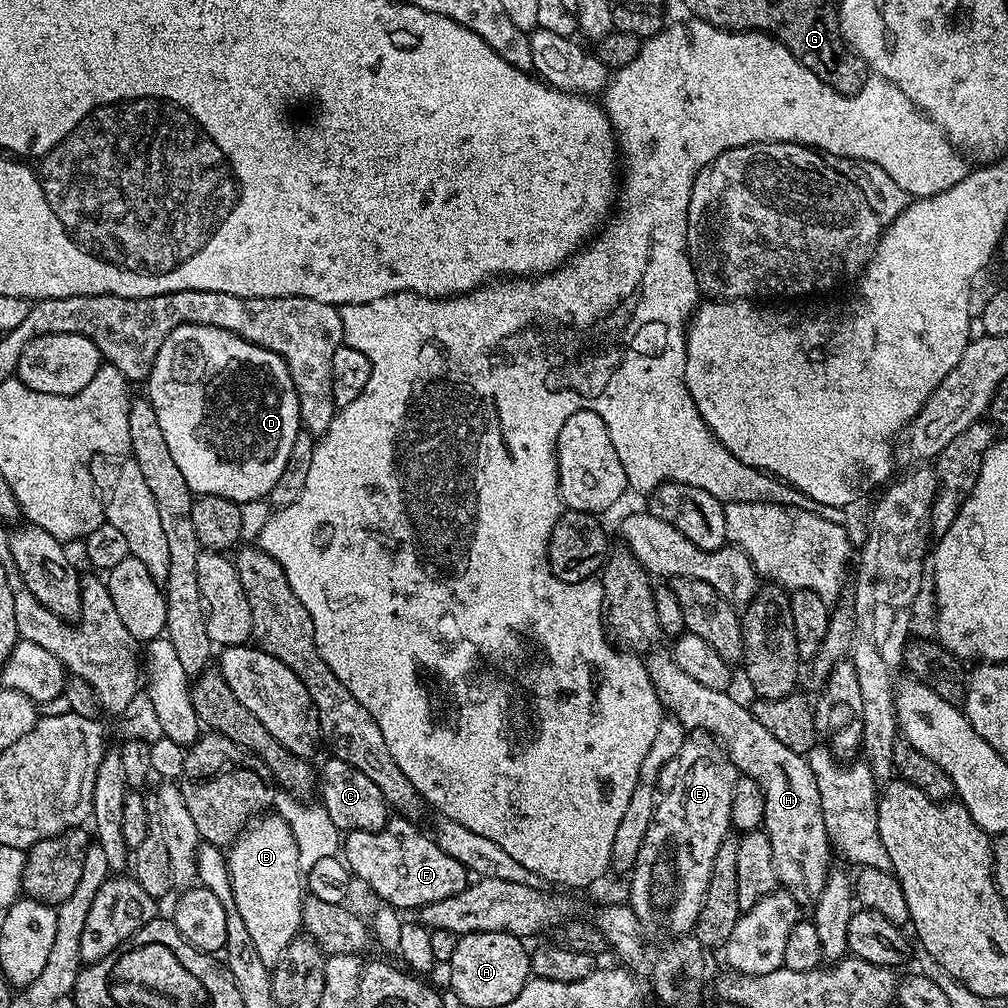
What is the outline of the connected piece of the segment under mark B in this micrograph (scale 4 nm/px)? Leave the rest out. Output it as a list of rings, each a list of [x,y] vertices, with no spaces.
[[[268,814],[257,819],[251,827],[240,833],[235,844],[227,849],[226,859],[235,907],[238,914],[242,914],[242,922],[246,922],[246,930],[250,933],[250,942],[254,942],[254,950],[258,950],[258,958],[262,958],[262,962],[271,970],[286,954],[292,941],[297,939],[304,923],[306,876],[300,868],[295,836],[282,817],[277,814]]]

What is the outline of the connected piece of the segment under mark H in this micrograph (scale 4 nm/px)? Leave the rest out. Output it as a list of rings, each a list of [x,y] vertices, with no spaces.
[[[653,650],[647,653],[646,663],[650,682],[660,699],[660,707],[665,713],[670,714],[671,719],[684,725],[685,729],[705,728],[708,732],[713,732],[720,740],[728,743],[728,754],[730,763],[737,773],[754,778],[758,786],[762,786],[764,797],[766,798],[766,814],[764,815],[763,831],[768,833],[770,838],[770,850],[774,854],[774,870],[779,887],[788,892],[798,902],[815,902],[822,895],[824,887],[827,886],[830,869],[828,869],[828,852],[830,853],[830,841],[826,822],[822,814],[822,798],[818,794],[818,782],[814,778],[814,770],[810,770],[805,757],[794,754],[794,750],[789,750],[754,718],[751,707],[739,704],[734,697],[728,696],[727,691],[715,692],[702,682],[694,682],[682,666],[672,657],[671,651]]]

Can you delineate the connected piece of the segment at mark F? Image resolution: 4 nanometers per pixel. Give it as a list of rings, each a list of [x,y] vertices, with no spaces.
[[[392,818],[377,832],[350,832],[342,840],[342,856],[351,869],[351,875],[357,881],[360,879],[374,895],[381,896],[384,899],[381,901],[385,905],[397,910],[405,910],[404,908],[422,910],[427,904],[442,902],[458,894],[470,883],[469,871],[446,854],[445,850],[440,849],[429,833],[427,836],[416,827],[411,820]]]

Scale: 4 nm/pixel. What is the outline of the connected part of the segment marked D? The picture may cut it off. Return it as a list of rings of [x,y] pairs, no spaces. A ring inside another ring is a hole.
[[[183,324],[173,330],[162,342],[162,350],[158,350],[158,358],[152,367],[152,373],[146,381],[146,399],[154,406],[154,414],[158,414],[158,426],[162,426],[162,434],[166,434],[166,447],[177,464],[178,470],[182,470],[182,478],[186,478],[186,486],[196,496],[217,496],[232,500],[241,506],[248,506],[251,500],[264,500],[274,490],[275,484],[283,478],[291,452],[298,445],[300,432],[302,433],[302,421],[300,418],[300,399],[294,386],[294,378],[286,366],[286,362],[278,354],[266,350],[262,346],[254,346],[246,342],[241,336],[236,336],[225,328],[214,326],[202,326],[201,324]]]

